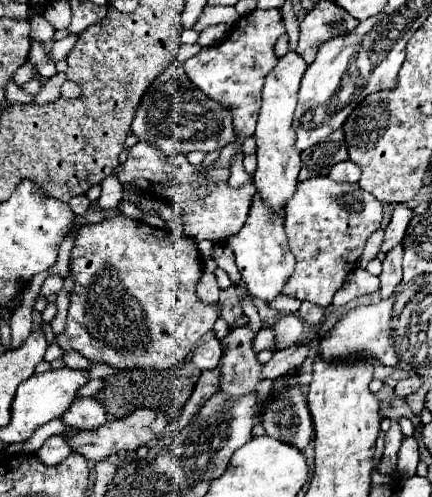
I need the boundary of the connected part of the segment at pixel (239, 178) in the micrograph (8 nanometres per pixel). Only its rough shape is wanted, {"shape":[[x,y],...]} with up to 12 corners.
{"shape":[[240,151],[230,173],[230,187],[242,187],[252,181],[242,167],[244,153]]}

